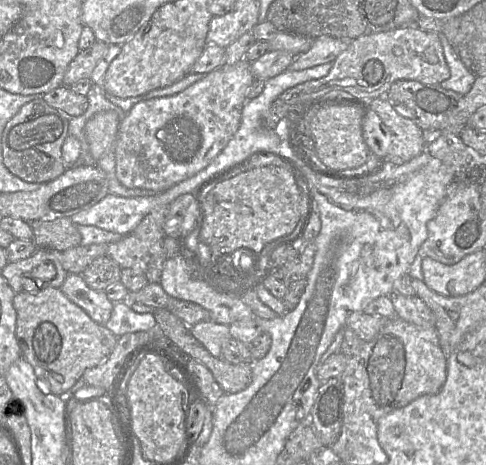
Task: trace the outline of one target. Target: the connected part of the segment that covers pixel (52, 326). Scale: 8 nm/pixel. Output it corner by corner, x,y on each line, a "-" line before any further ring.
47,288
37,293
16,293
16,339
36,377
50,393
66,397
69,390
90,368
105,362
118,337
105,325
93,321
79,306
70,301
60,288

